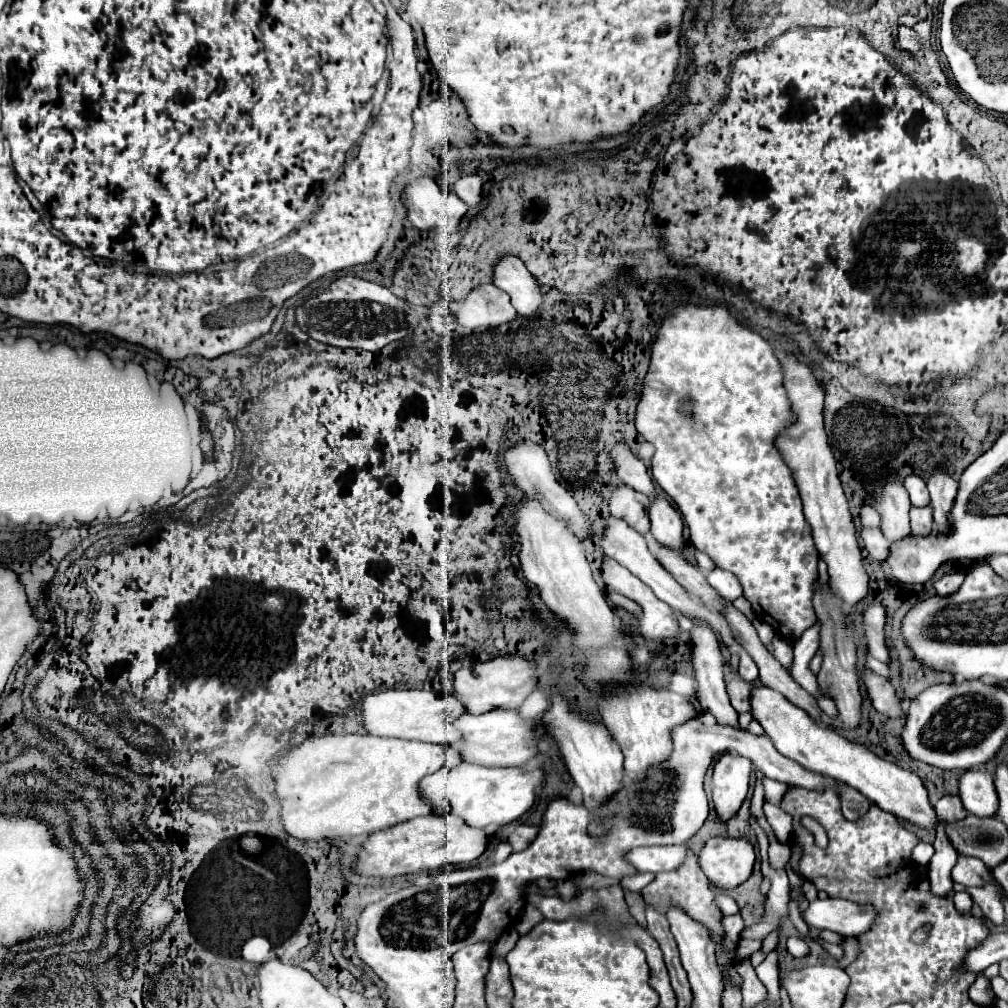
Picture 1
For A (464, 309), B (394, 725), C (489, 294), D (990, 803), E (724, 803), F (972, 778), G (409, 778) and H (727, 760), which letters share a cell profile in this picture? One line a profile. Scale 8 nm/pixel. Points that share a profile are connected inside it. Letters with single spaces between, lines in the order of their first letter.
A C
B
D F
E H
G

